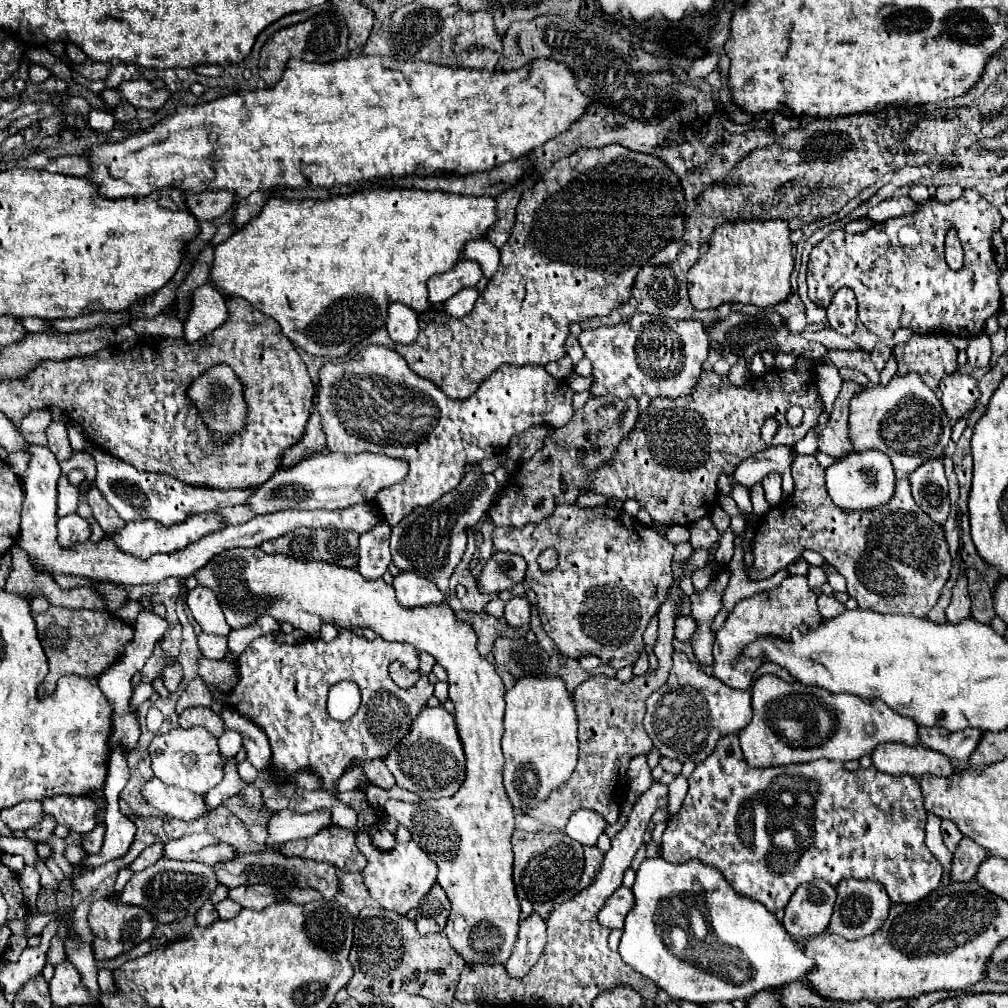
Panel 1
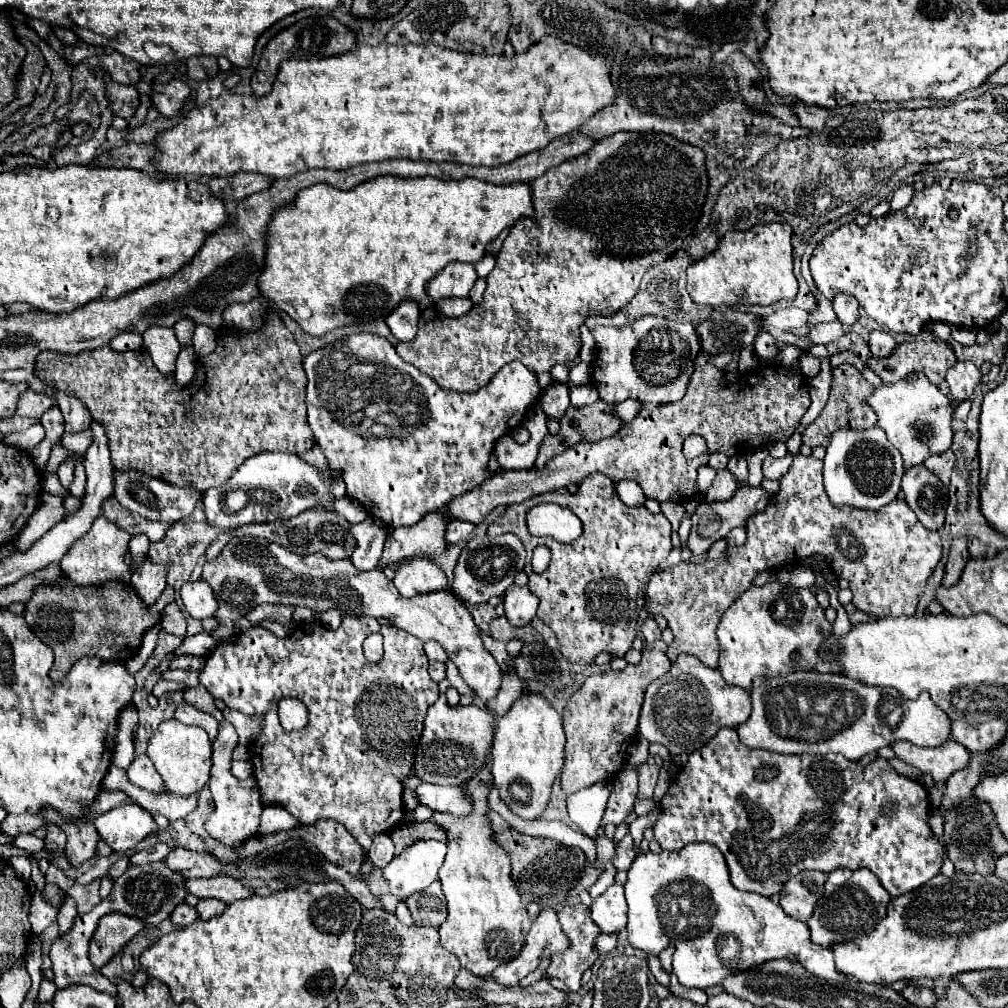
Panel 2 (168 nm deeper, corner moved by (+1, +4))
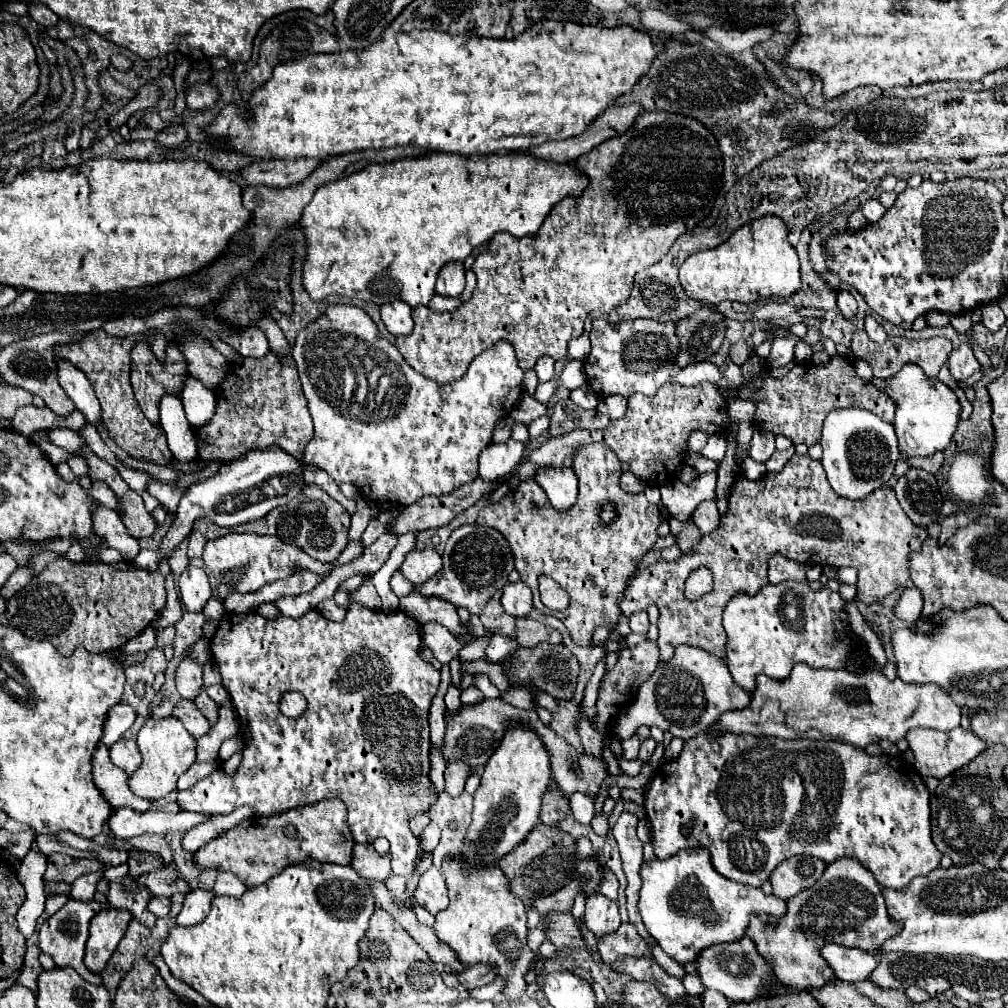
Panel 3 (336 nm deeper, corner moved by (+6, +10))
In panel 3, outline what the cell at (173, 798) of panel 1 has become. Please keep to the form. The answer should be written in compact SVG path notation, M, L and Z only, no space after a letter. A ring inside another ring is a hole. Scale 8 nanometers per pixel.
M121 740L111 746L111 760L117 768L127 774L133 774L141 766L141 754L133 740Z

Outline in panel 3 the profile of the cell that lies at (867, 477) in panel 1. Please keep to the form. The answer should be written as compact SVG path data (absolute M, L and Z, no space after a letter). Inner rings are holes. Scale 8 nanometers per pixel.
M841 408L829 412L823 424L823 468L831 488L851 500L867 498L873 490L887 486L893 480L895 462L899 458L899 444L891 424L881 422L875 414L861 408Z

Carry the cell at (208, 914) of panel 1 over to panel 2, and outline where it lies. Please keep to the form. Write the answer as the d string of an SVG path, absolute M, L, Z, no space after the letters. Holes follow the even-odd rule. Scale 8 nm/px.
M178 904L178 908L174 908L174 914L170 914L170 922L176 926L188 926L196 922L196 908L188 904Z

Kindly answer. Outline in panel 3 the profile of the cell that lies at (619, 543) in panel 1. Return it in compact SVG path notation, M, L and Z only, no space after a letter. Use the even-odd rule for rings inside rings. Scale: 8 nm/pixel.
M585 446L573 460L579 494L569 510L553 508L537 482L521 482L499 502L479 510L477 524L497 528L509 540L515 554L515 568L533 592L533 606L543 614L559 618L577 646L591 646L597 626L615 630L621 618L619 604L625 598L627 584L637 572L643 556L655 546L663 514L659 506L645 498L645 494L627 494L621 490L621 464L607 446ZM607 502L615 504L615 520L611 524L605 524L599 518L599 512ZM539 574L551 576L571 596L567 610L553 612L543 606L537 590Z

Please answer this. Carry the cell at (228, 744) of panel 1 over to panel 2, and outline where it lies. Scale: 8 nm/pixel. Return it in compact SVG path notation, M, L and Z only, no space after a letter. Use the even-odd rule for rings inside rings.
M220 722L218 736L212 742L212 768L210 768L210 780L208 780L208 788L216 802L216 810L204 822L204 830L224 846L236 846L236 844L242 844L246 838L254 836L254 832L258 832L260 814L262 814L260 792L256 782L242 782L230 774L232 750L236 744L238 744L238 736L234 726L228 722Z

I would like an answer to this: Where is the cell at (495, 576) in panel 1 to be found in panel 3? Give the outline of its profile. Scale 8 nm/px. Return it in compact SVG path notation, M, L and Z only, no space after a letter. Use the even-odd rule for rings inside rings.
M477 524L461 526L453 530L447 540L441 574L433 576L429 582L425 582L425 586L417 586L417 590L421 590L425 596L437 596L455 606L465 606L473 616L479 616L487 600L509 582L513 568L515 556L511 546L495 528L481 528Z

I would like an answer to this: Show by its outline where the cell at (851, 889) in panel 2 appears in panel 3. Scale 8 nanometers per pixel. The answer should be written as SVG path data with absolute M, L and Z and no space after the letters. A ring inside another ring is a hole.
M841 858L841 860L831 862L825 868L823 876L809 890L803 890L801 894L797 894L797 898L791 898L787 902L787 914L777 926L763 926L763 922L757 922L757 918L753 918L753 922L749 926L749 938L753 938L759 954L765 960L769 960L769 964L775 970L777 980L781 984L787 984L797 990L807 988L807 986L819 988L835 978L833 970L829 970L829 964L819 956L819 948L823 944L835 942L835 944L843 944L843 946L851 946L851 948L861 948L865 952L877 952L877 946L881 946L881 942L891 938L893 932L897 934L897 926L893 926L893 922L889 922L881 886L873 878L873 874L869 874L869 870L865 870L853 858Z

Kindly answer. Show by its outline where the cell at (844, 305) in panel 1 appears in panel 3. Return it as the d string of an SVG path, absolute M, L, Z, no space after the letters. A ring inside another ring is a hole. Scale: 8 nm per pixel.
M841 288L841 290L837 292L837 306L839 306L839 310L841 310L841 314L843 314L845 318L853 318L853 316L857 314L857 302L855 302L855 298L851 296L851 292L845 290L845 288Z

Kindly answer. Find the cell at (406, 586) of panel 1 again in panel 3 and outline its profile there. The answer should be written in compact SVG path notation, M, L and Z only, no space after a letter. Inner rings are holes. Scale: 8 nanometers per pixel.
M415 548L415 550L411 550L405 556L403 566L399 568L403 578L407 578L413 586L425 584L439 570L441 570L441 556L433 548L425 548L425 550Z

